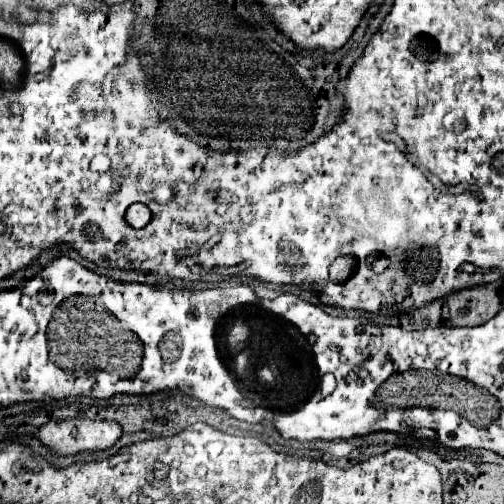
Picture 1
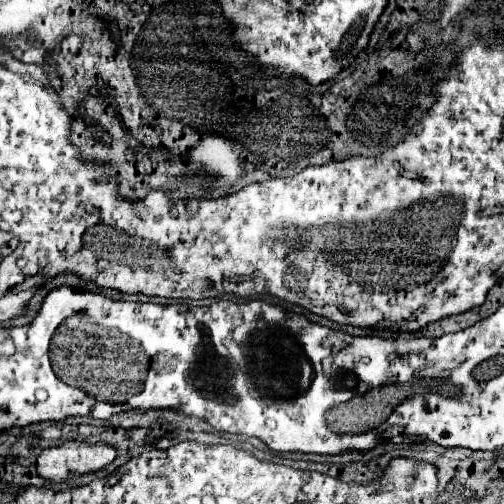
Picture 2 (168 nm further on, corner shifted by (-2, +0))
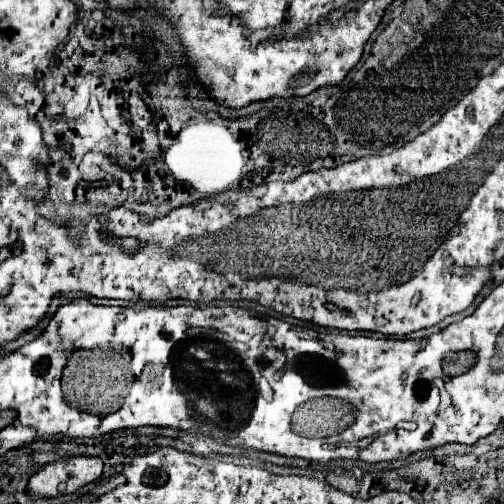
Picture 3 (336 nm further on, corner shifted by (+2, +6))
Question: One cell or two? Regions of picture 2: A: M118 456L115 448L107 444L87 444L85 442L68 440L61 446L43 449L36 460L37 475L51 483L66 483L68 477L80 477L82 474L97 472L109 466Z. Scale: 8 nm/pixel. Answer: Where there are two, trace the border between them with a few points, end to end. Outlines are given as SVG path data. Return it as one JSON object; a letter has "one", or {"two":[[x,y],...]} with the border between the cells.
{"A":"one"}

